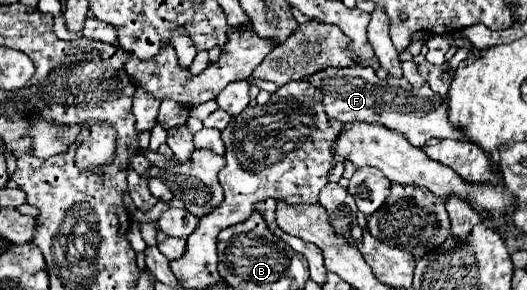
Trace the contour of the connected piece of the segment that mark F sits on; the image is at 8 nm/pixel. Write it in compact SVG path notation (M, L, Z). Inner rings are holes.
M325 68L307 78L323 92L323 106L331 118L341 122L375 122L403 134L413 146L423 148L429 138L463 138L463 130L455 130L447 122L447 98L441 98L427 86L413 88L405 78L379 80L373 68Z

